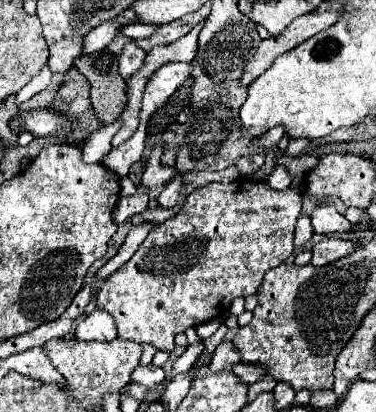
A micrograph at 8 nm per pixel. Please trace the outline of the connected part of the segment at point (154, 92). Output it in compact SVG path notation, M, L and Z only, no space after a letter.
M171 62L165 64L163 68L159 68L147 88L145 88L145 94L143 94L143 102L141 102L141 124L137 128L137 132L145 132L147 130L147 124L149 124L149 118L153 116L155 110L159 110L169 98L171 94L188 79L192 71L191 63L183 62Z

